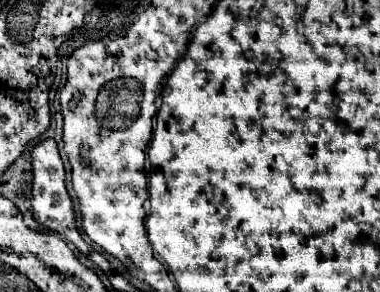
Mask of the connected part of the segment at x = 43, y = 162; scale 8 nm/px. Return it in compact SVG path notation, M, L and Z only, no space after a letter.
M46 138L42 140L34 150L32 150L32 174L34 174L34 180L32 180L32 216L34 220L48 232L56 232L60 234L64 240L72 242L84 256L92 258L96 264L104 264L104 256L100 252L96 252L94 248L90 248L78 228L76 228L76 216L74 216L74 206L72 206L72 198L66 190L66 184L64 184L64 164L62 164L62 158L60 158L60 152L58 152L58 146L52 138Z

